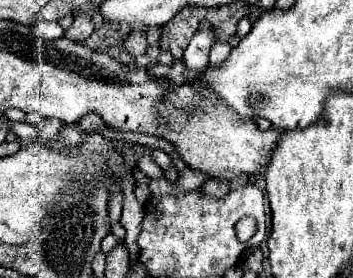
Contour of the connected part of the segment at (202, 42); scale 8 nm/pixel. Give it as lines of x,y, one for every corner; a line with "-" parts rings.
209,28
209,30
199,30
199,32
193,36
193,40
189,42
189,46
187,46
185,54
183,54
185,66
187,66
189,70
199,70
199,72
203,72
203,70
209,66
207,58
209,58
209,50
211,50
213,42
215,42
215,36
213,36
213,30
211,30
211,28

